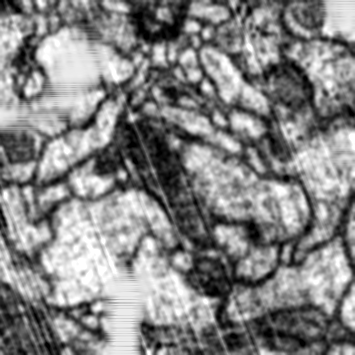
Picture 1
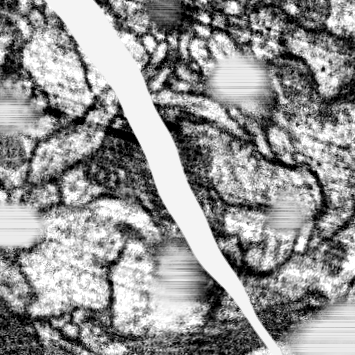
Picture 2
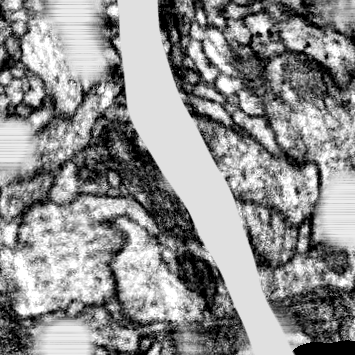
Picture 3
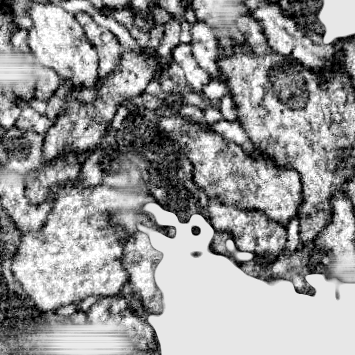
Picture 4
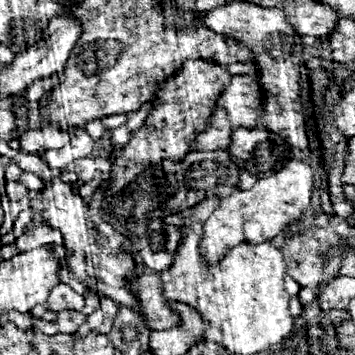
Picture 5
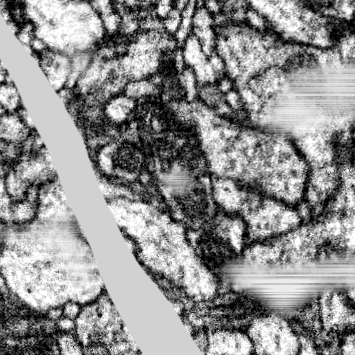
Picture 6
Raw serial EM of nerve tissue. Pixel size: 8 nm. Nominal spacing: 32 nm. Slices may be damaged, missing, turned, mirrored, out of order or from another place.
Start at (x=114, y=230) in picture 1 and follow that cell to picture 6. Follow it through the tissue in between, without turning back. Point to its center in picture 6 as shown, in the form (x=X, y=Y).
(x=50, y=263)

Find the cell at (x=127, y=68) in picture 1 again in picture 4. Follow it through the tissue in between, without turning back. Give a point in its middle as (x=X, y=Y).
(x=111, y=53)

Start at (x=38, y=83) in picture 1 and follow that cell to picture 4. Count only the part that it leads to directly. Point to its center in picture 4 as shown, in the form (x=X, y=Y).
(x=25, y=88)

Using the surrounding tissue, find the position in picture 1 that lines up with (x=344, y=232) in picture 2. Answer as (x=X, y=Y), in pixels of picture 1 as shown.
(x=327, y=243)

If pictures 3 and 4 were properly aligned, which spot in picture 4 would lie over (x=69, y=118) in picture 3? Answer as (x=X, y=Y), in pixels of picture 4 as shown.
(x=88, y=111)

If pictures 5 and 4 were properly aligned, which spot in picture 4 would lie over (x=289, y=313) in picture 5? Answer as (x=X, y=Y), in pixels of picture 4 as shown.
(x=57, y=305)

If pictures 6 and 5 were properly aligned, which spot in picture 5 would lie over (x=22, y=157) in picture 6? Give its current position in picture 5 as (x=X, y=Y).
(x=130, y=311)

